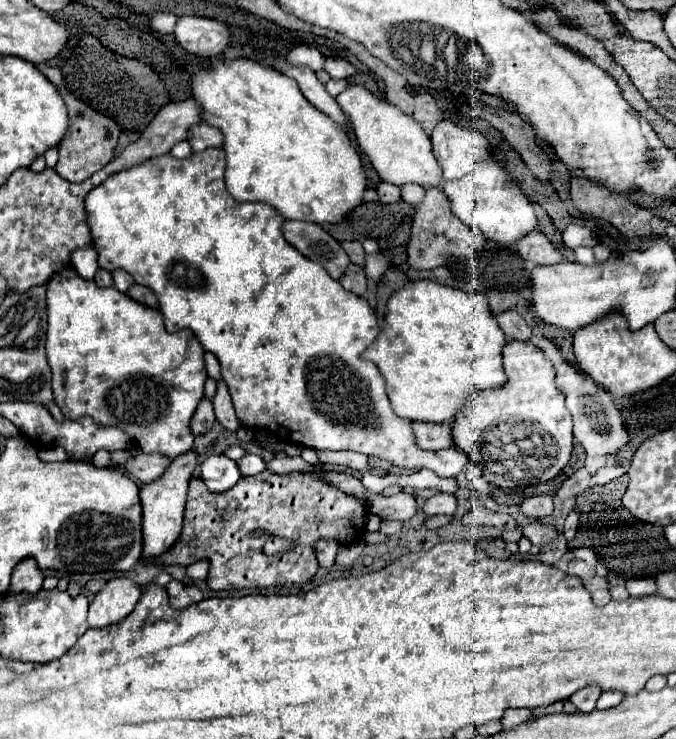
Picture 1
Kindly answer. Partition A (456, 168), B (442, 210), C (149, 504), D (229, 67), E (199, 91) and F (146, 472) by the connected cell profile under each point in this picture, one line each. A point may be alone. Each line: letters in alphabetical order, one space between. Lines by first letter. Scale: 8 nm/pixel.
A
B
C
D E
F

